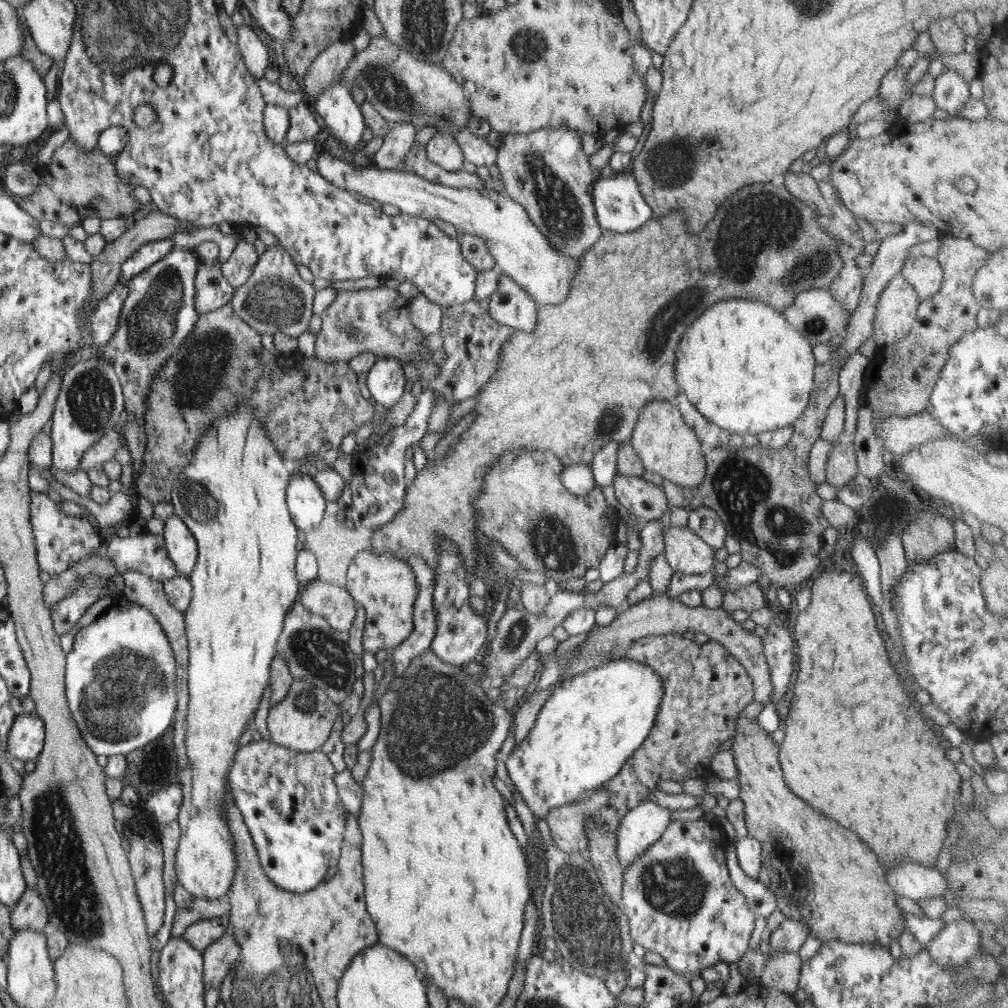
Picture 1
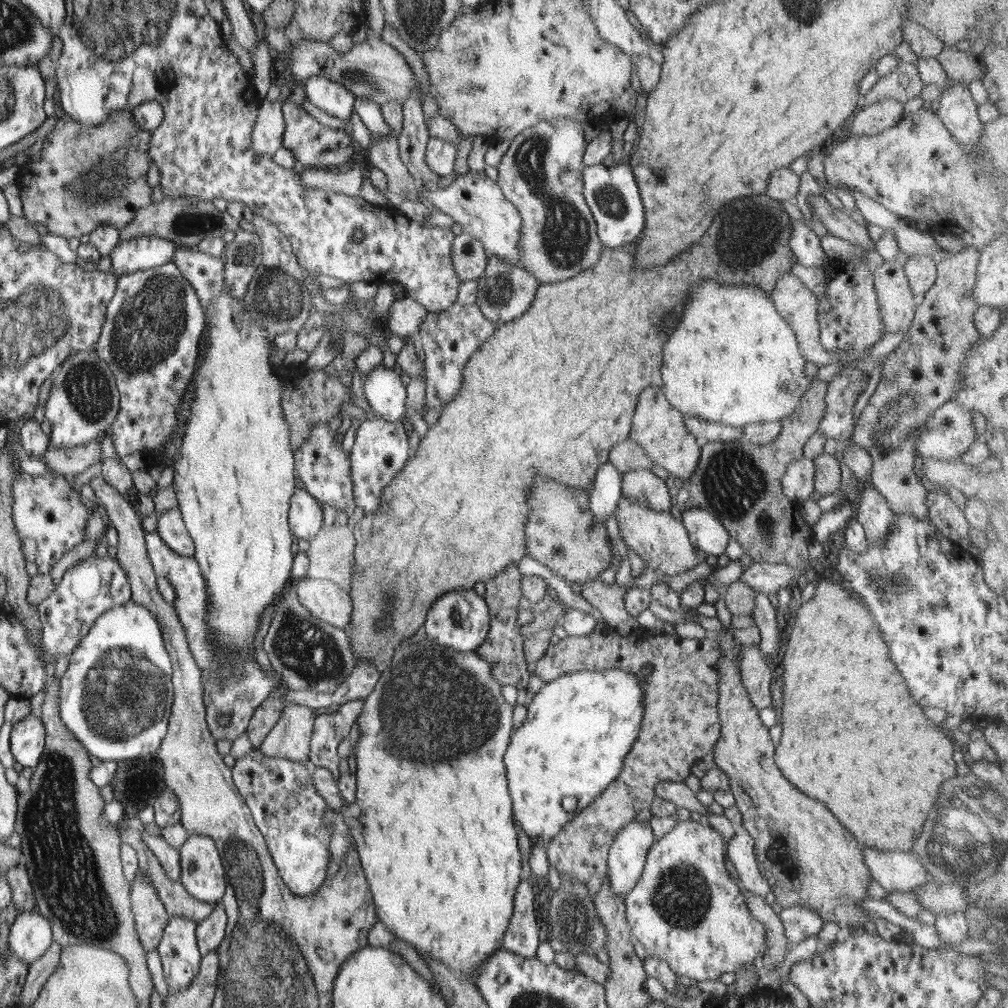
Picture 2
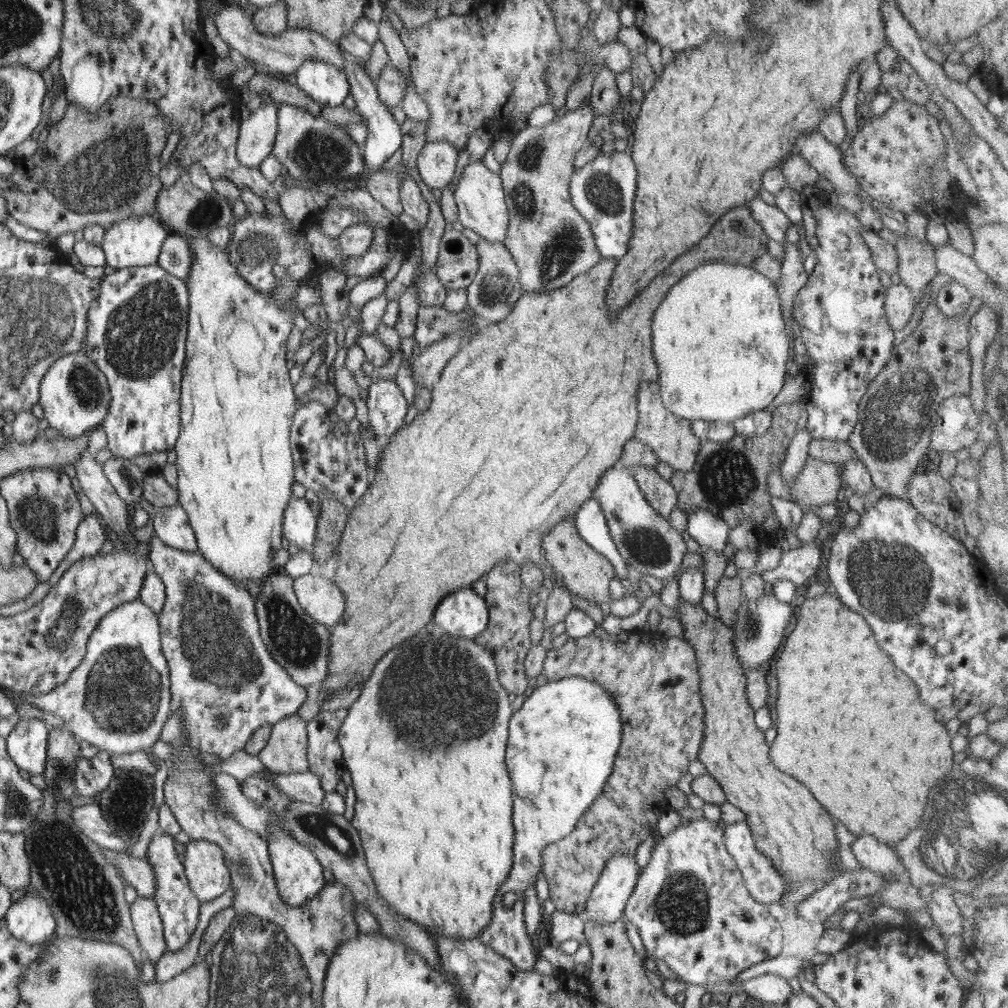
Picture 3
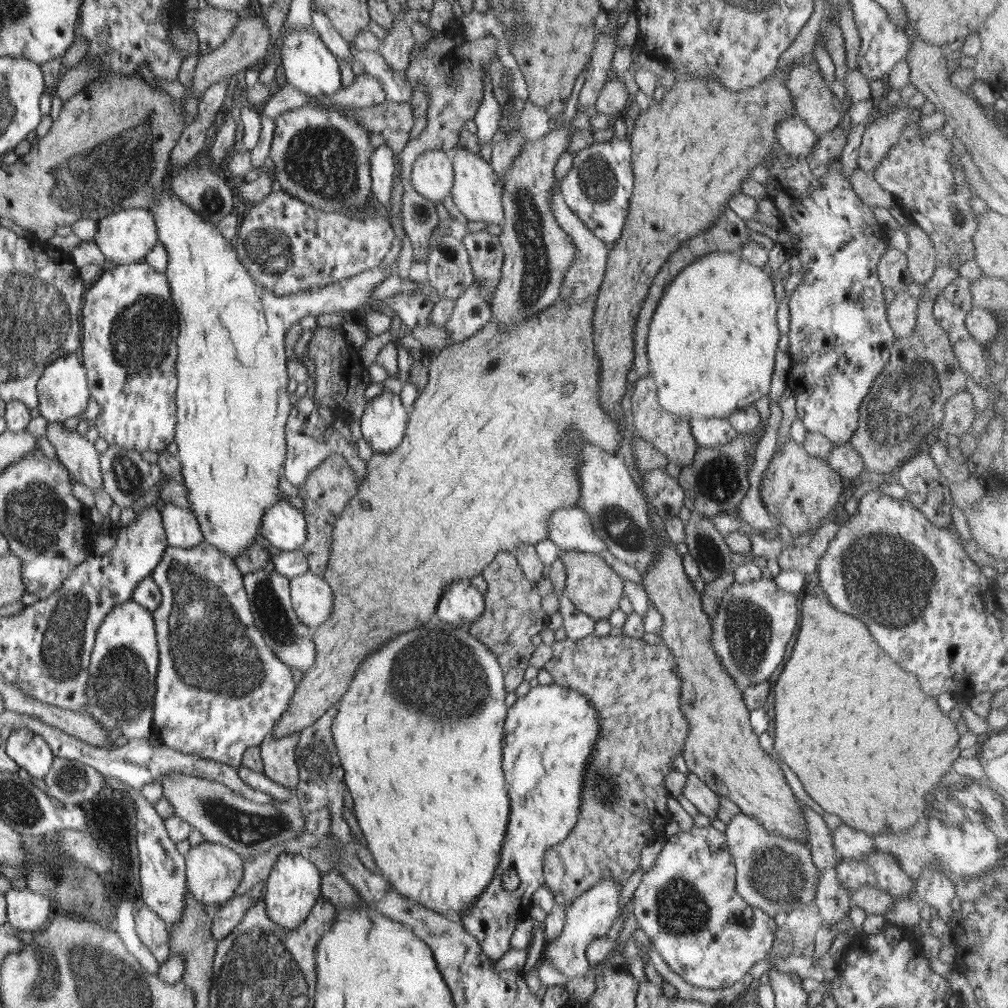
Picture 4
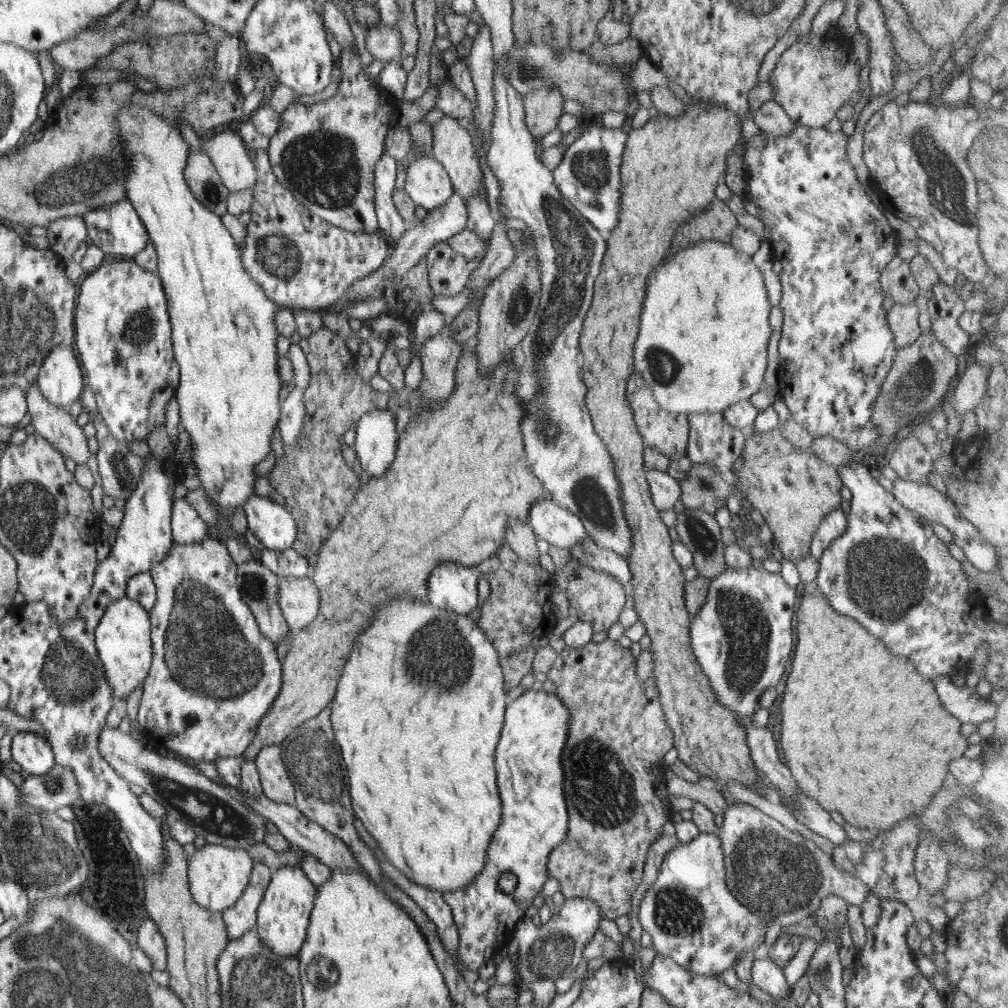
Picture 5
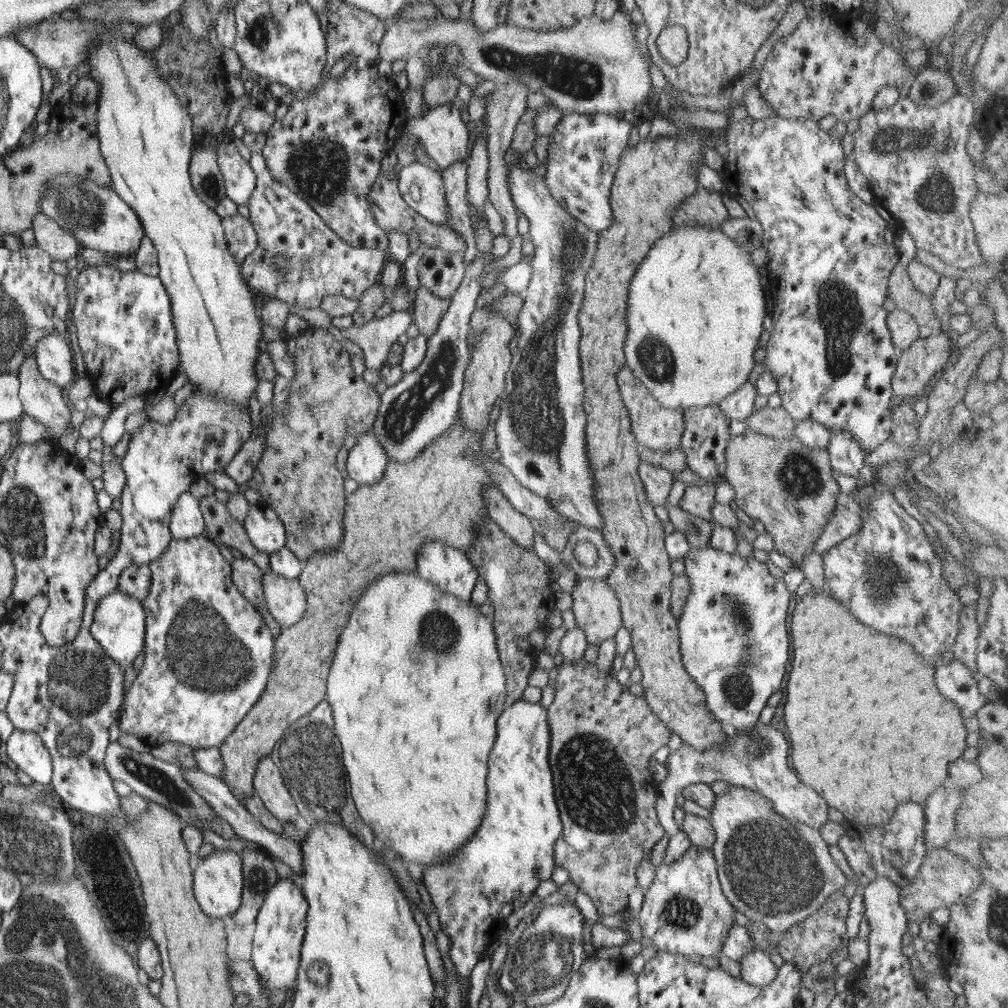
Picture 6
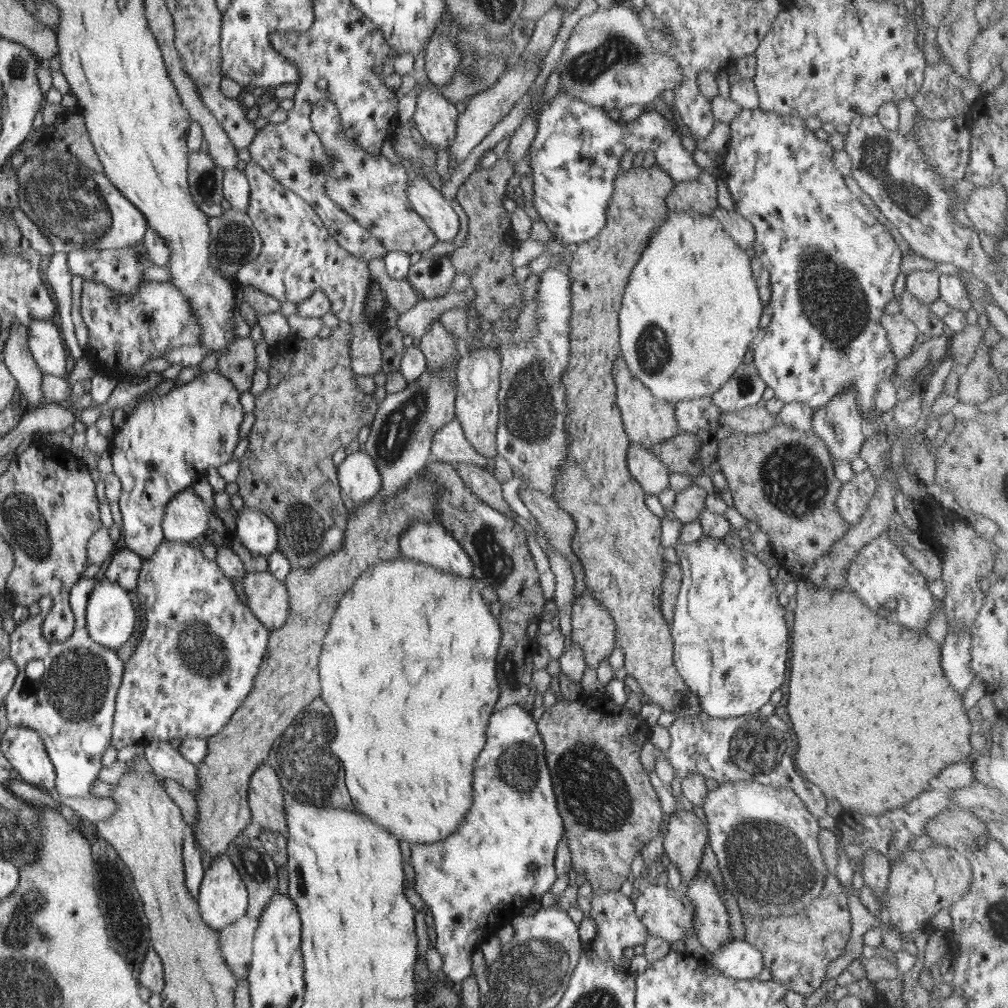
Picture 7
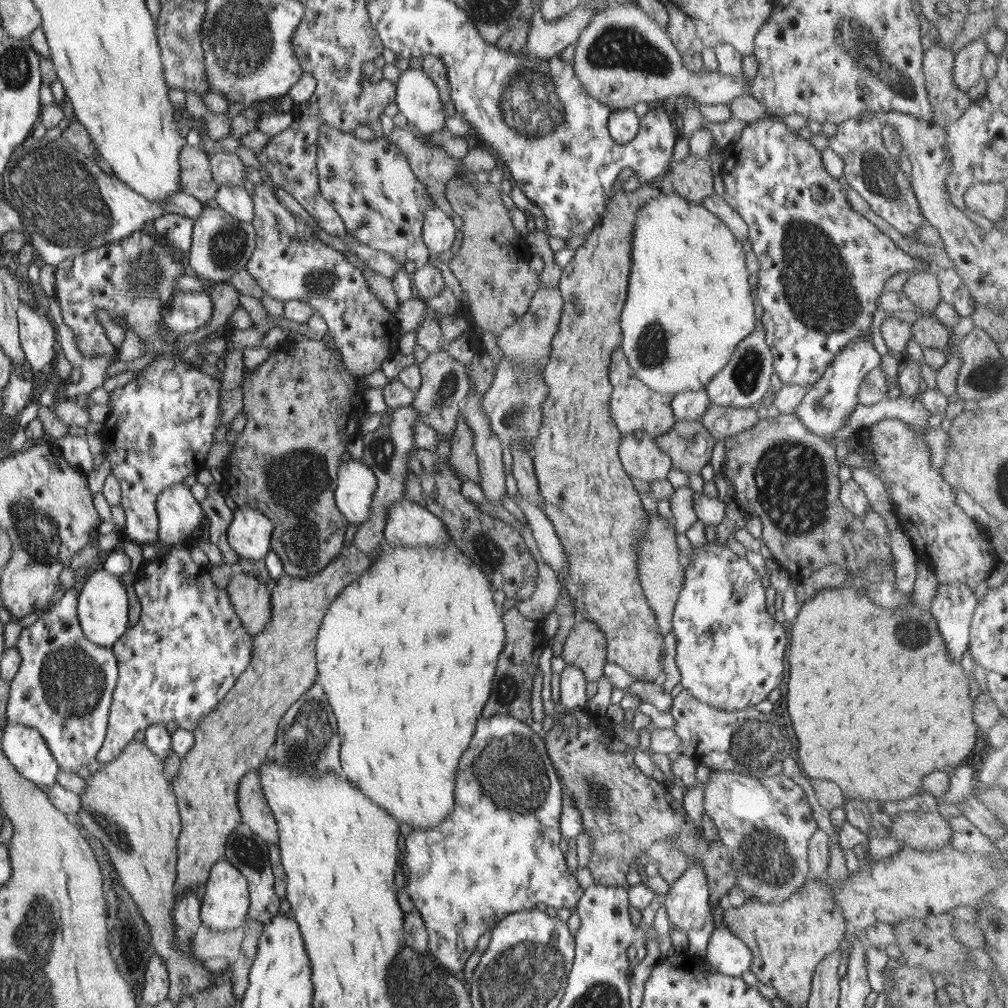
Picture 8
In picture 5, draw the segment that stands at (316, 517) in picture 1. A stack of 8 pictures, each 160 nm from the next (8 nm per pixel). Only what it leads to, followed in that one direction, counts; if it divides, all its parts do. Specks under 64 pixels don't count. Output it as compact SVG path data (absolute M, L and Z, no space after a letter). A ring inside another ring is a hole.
M254 494L246 501L243 509L249 529L264 548L273 551L292 548L297 533L297 522L284 505Z

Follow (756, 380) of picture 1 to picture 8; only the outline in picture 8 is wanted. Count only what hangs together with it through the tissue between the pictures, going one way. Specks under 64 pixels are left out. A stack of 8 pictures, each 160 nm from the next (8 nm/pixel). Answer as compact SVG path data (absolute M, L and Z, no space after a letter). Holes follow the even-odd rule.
M662 191L658 192L656 196L652 196L650 202L642 206L636 214L632 242L633 263L629 274L627 297L620 318L623 337L618 348L626 355L627 363L634 370L636 376L650 389L655 389L658 393L666 393L669 396L680 392L702 390L728 364L736 345L755 329L754 300L752 300L748 283L751 272L746 269L746 254L743 246L734 237L728 226L712 212L709 212L703 204L688 202L686 198L675 193L665 194Z

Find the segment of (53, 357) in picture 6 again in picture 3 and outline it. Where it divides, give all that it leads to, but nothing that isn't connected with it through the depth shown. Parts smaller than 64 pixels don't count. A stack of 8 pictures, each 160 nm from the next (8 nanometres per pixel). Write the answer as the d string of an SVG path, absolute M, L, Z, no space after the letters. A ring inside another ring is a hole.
M84 351L67 354L45 373L41 381L41 401L44 417L50 428L61 431L64 438L75 439L88 430L98 428L109 414L111 390L105 374Z

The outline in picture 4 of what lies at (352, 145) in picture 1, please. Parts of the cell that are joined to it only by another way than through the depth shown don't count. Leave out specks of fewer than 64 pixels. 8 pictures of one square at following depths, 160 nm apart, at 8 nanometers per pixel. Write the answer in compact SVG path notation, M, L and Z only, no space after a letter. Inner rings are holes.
M313 26L290 31L284 39L281 54L286 82L301 90L304 94L310 97L328 99L342 87L337 58L319 39L319 36L313 30Z

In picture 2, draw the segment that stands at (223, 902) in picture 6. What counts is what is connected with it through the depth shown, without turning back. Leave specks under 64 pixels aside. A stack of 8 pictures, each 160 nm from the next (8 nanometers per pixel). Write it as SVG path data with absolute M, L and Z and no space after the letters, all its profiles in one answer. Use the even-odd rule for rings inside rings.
M192 833L180 847L181 875L186 890L202 902L218 904L225 893L227 877L222 852L212 837Z

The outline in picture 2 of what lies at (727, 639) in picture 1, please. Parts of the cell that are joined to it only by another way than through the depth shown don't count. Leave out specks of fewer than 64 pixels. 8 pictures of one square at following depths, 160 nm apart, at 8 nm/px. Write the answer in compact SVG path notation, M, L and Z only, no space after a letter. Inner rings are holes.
M740 644L740 675L743 686L748 692L753 706L760 712L772 704L770 684L772 682L771 669L767 666L760 646L743 646Z

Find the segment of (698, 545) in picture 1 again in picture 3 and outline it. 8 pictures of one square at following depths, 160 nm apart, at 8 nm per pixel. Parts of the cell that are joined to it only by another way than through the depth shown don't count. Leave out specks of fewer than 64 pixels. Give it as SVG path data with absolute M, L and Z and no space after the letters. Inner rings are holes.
M618 465L609 468L602 475L598 486L594 489L592 499L598 499L598 502L601 504L607 518L610 534L613 536L612 540L616 544L618 552L626 560L626 564L630 566L631 573L648 573L664 582L672 579L677 572L678 566L681 565L684 554L687 552L686 543L684 543L682 534L670 525L670 521L661 514L658 514L658 511L654 510L654 507L645 499L638 483L633 477L632 470L625 466L622 469Z

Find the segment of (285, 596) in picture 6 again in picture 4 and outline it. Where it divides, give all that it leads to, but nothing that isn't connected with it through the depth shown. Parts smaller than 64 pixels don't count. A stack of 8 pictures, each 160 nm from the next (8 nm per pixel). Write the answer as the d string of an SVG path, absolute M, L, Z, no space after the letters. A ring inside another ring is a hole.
M309 573L289 579L291 603L304 625L314 630L333 612L334 595L323 574Z

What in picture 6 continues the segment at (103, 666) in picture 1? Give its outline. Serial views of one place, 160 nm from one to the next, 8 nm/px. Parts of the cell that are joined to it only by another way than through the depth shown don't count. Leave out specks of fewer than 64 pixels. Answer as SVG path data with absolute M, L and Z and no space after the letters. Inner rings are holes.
M115 589L110 598L102 598L102 606L98 607L98 622L93 622L92 635L101 644L102 650L112 661L118 664L120 670L132 667L136 656L144 646L144 611L143 604L136 598Z

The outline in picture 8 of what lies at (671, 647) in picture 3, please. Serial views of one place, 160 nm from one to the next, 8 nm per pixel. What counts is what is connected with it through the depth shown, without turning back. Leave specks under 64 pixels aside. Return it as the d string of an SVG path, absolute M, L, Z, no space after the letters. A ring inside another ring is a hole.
M594 719L587 728L578 729L554 726L552 730L542 734L547 753L553 762L556 774L558 774L561 785L566 785L566 789L572 795L572 801L582 816L583 830L591 834L590 858L587 867L598 885L619 886L626 880L630 862L634 860L636 852L646 852L648 846L660 839L672 839L675 845L687 854L689 866L700 863L705 868L708 884L710 885L711 909L715 910L719 900L726 895L737 884L737 876L731 865L731 856L728 849L723 845L721 839L716 843L706 843L703 833L697 833L692 819L684 810L682 803L676 803L670 794L669 788L658 783L651 777L647 777L644 772L634 762L632 753L614 753L608 749L608 745L596 739L595 733L601 733L595 726Z

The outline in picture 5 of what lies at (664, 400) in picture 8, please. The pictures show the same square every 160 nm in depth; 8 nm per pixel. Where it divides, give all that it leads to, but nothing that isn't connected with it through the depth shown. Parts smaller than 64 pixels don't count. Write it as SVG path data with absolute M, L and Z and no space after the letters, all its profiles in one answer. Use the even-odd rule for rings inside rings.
M636 372L628 377L626 398L646 446L660 450L668 460L678 461L680 457L686 456L686 446L689 441L689 417L686 413L673 413L662 408L656 402L650 385Z

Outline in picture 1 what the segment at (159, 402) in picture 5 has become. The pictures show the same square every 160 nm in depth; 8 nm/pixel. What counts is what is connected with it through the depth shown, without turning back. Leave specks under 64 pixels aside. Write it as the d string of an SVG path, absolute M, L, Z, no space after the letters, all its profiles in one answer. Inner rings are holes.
M174 249L172 253L168 254L165 258L162 258L160 262L157 262L156 265L150 266L138 276L131 278L129 280L129 286L131 292L129 293L129 298L125 301L125 305L122 306L121 320L118 322L119 328L115 332L113 340L109 344L104 345L101 348L101 357L109 363L112 362L112 366L116 370L116 374L120 376L120 382L122 384L124 396L125 396L125 410L122 416L134 415L135 421L139 422L139 425L142 425L145 428L145 412L147 411L147 400L149 399L149 388L153 384L153 380L157 375L157 372L162 368L162 365L167 361L169 356L172 356L174 353L177 353L178 347L181 345L181 342L190 334L194 324L198 322L199 314L195 308L195 278L197 273L197 268L199 267L200 260L196 256L193 250L187 251L185 249Z

